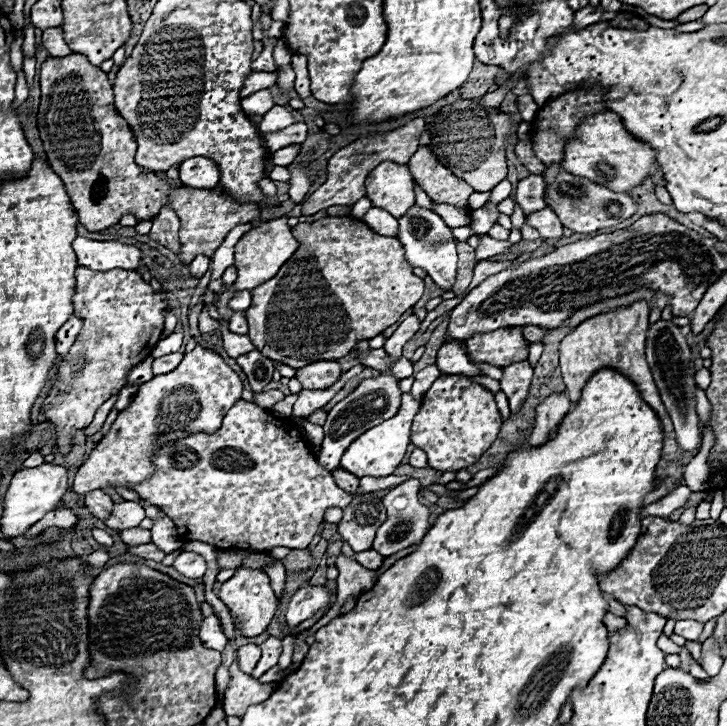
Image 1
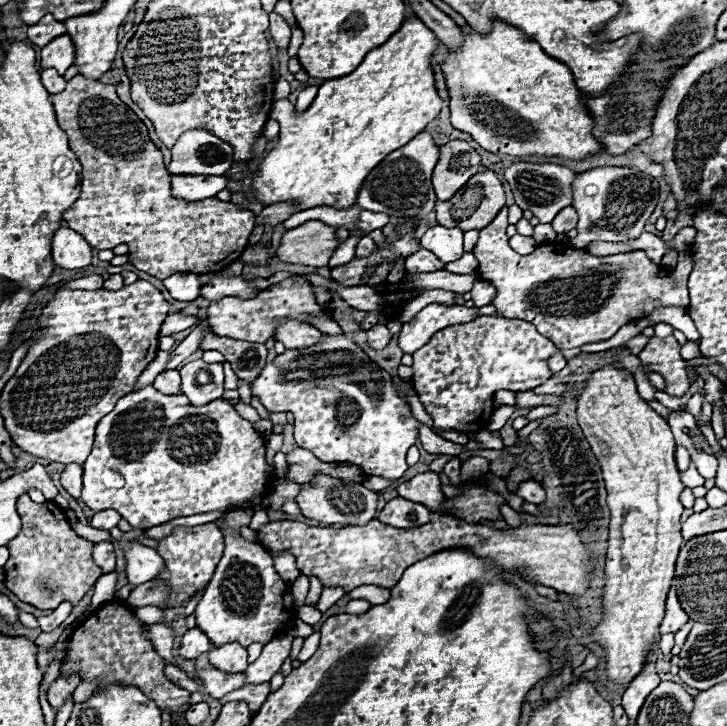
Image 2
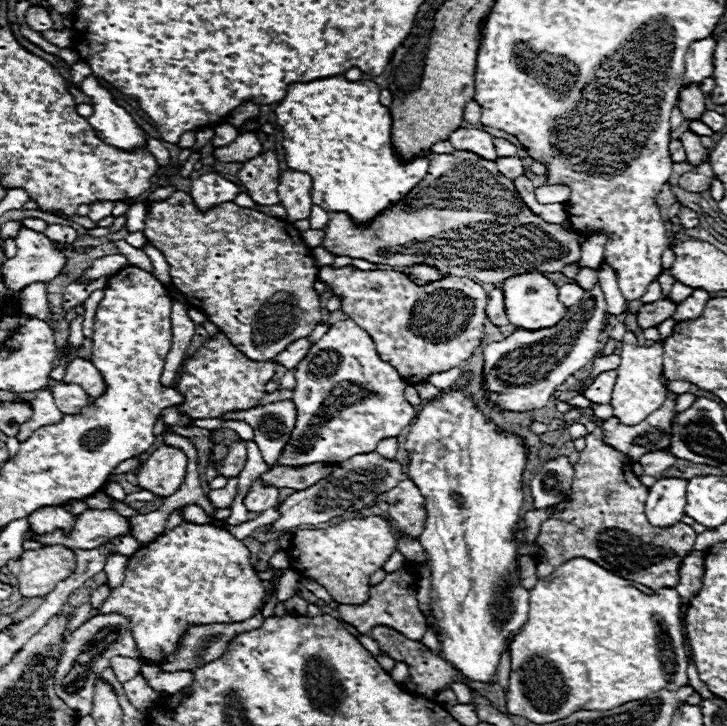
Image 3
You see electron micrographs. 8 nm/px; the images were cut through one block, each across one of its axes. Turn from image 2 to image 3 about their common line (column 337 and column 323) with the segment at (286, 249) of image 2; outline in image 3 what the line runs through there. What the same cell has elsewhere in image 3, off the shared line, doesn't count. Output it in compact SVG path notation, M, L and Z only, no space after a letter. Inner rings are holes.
M468 150L434 154L426 178L406 200L380 214L368 228L354 226L344 212L330 214L320 246L334 256L362 258L394 268L426 262L440 272L468 276L494 286L534 270L556 274L568 264L578 266L576 282L584 290L592 288L598 280L596 270L580 266L578 236L566 232L560 224L548 224L532 214L518 198L514 182L500 176L496 162Z

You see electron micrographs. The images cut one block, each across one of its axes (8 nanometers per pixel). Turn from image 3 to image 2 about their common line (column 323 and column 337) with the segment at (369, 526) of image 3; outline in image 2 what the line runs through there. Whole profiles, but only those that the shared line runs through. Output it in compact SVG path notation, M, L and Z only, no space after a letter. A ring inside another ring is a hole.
M440 516L420 528L398 530L378 520L370 520L366 526L344 526L344 528L312 528L300 522L280 520L268 522L258 530L258 544L270 552L288 550L296 556L298 570L306 576L318 576L324 586L342 586L346 592L374 584L382 588L394 588L402 572L416 560L428 558L448 548L468 548L476 556L494 562L504 572L518 574L520 566L526 566L528 576L544 586L550 586L564 594L580 596L588 590L592 580L592 552L582 542L578 530L570 524L564 526L542 526L528 524L508 530L494 530L482 524L468 524L454 516Z

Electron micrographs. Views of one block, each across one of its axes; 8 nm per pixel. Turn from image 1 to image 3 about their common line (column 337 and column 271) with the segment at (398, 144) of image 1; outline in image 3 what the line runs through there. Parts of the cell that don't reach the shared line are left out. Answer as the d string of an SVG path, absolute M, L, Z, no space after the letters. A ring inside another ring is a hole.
M274 152L260 154L248 162L244 162L242 170L238 172L240 182L248 190L248 196L262 206L274 206L280 204L278 196L278 158Z

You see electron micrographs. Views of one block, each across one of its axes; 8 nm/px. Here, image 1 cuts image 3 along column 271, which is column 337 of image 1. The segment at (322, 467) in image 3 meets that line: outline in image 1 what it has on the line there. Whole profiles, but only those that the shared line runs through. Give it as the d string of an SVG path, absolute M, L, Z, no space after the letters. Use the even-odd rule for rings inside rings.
M340 467L331 472L334 481L342 490L346 490L346 492L356 492L356 488L359 487L359 479L356 476L350 472L346 472L346 470Z

